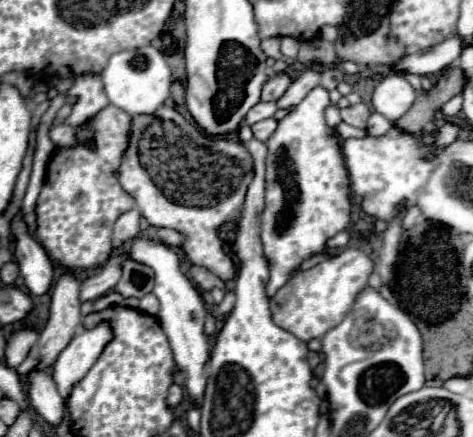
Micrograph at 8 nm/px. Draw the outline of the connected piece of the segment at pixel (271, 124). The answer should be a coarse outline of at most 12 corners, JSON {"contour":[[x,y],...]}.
{"contour":[[267,118],[251,126],[257,140],[265,140],[277,130],[275,118]]}

